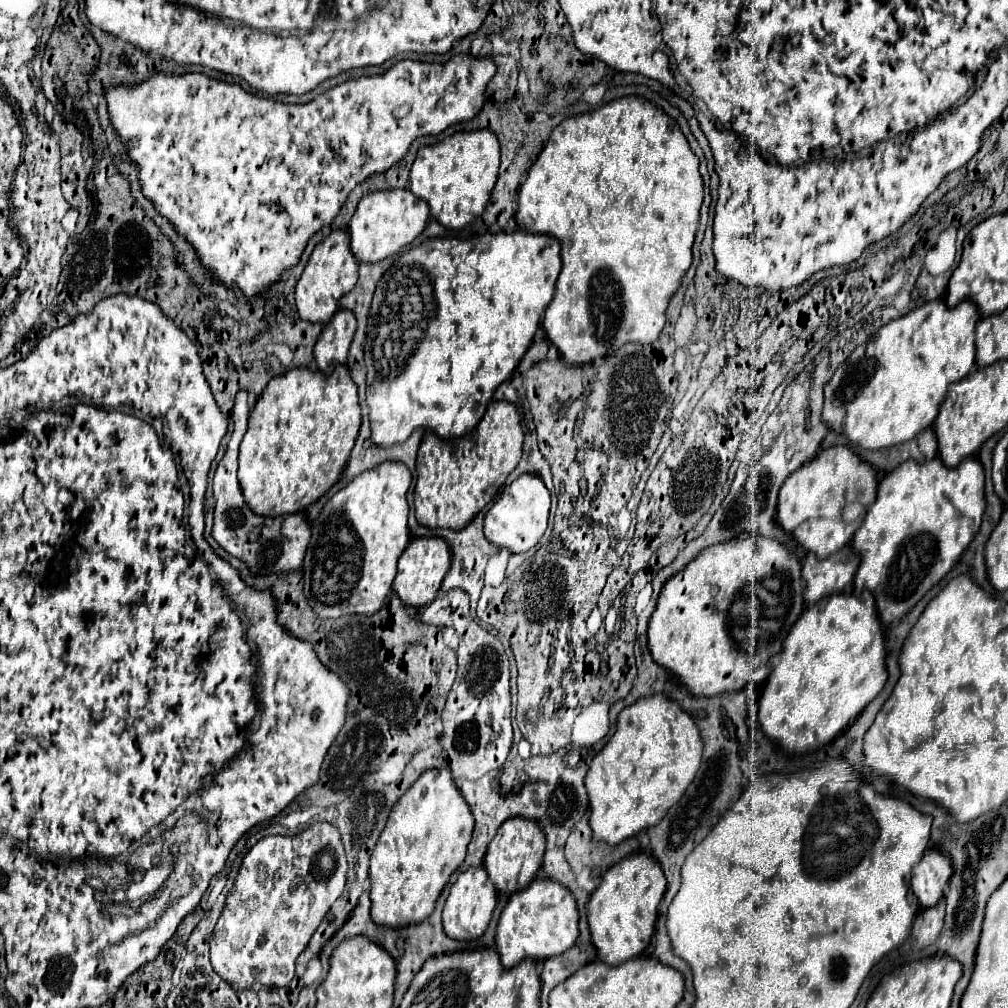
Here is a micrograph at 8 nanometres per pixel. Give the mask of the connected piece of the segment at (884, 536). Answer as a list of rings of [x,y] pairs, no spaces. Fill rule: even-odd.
[[[939,457],[925,463],[907,459],[895,471],[887,473],[881,479],[877,487],[877,499],[873,505],[869,505],[867,517],[853,535],[851,547],[861,557],[861,565],[853,579],[855,593],[869,591],[875,597],[879,619],[883,625],[889,625],[891,621],[907,615],[915,607],[915,603],[951,571],[961,553],[967,549],[967,545],[979,531],[985,511],[983,479],[985,475],[981,463],[971,457],[963,459],[953,469],[941,465]]]

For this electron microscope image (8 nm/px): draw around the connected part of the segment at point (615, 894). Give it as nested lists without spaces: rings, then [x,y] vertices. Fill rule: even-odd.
[[[633,853],[619,863],[615,863],[601,879],[601,885],[593,891],[589,903],[587,903],[587,919],[591,929],[593,945],[597,947],[597,957],[607,965],[621,965],[637,955],[643,953],[643,949],[649,945],[651,935],[655,931],[657,921],[657,907],[661,903],[661,897],[665,893],[665,877],[661,873],[661,867],[657,861],[653,861],[651,855],[645,853]]]

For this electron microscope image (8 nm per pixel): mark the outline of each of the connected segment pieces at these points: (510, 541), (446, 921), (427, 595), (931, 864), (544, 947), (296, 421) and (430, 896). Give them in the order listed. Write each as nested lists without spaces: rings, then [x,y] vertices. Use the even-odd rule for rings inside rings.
[[[521,475],[511,485],[503,487],[499,499],[485,515],[485,537],[497,547],[505,547],[511,553],[529,551],[539,543],[547,529],[549,519],[549,491],[541,477],[537,475]]]
[[[469,867],[463,871],[457,881],[451,887],[451,893],[447,897],[445,909],[443,909],[443,931],[447,937],[455,941],[473,941],[481,937],[489,925],[489,919],[493,915],[497,903],[497,891],[493,883],[487,877],[487,871],[483,867]]]
[[[437,537],[413,539],[399,559],[399,571],[397,571],[393,589],[397,591],[399,599],[405,605],[419,607],[419,609],[427,607],[437,597],[437,591],[441,587],[445,573],[449,571],[449,565],[451,565],[451,557],[449,557],[449,547],[445,545],[445,541],[441,541]]]
[[[929,849],[923,859],[913,867],[911,887],[921,907],[933,907],[943,897],[945,885],[953,873],[949,857]]]
[[[533,879],[527,889],[511,895],[499,917],[495,947],[503,967],[511,969],[527,957],[547,959],[565,953],[577,941],[577,919],[575,899],[565,885],[553,879]]]
[[[335,365],[329,377],[307,367],[297,367],[273,377],[249,415],[249,429],[239,449],[239,483],[247,505],[265,517],[305,513],[309,505],[337,483],[359,435],[359,427],[361,407],[357,403],[357,385],[347,365]]]
[[[451,769],[425,771],[393,805],[371,853],[371,919],[387,927],[425,921],[453,871],[465,861],[473,833],[473,813],[455,787]]]

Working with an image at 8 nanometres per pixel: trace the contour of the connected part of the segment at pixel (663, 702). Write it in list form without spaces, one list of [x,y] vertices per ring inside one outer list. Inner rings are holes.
[[[663,693],[625,707],[619,713],[615,735],[591,761],[585,777],[593,841],[619,845],[627,837],[657,825],[691,785],[701,765],[701,749],[699,729],[691,715]]]

